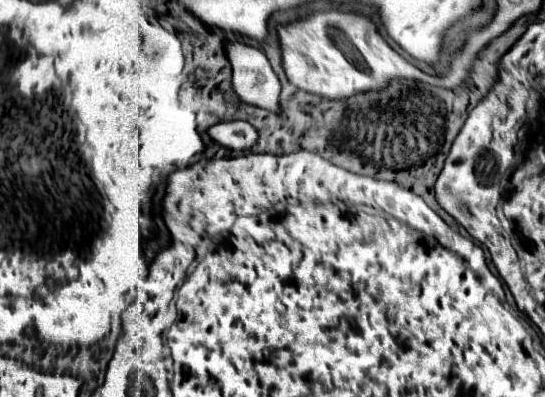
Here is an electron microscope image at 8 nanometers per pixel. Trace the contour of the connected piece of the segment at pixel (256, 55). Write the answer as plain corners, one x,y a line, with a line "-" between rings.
227,39
223,47
233,67
233,89
241,101
279,113
281,83
263,51
233,39

